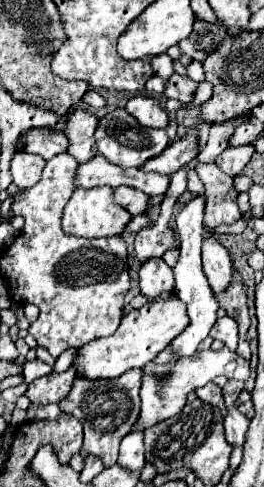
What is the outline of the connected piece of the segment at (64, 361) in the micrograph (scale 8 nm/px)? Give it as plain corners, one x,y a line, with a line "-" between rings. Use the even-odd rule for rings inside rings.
77,349
65,351
65,353
57,359
57,363
55,363
55,371
65,371
65,369
69,369
69,367
73,365
75,357
77,357

